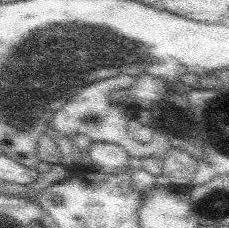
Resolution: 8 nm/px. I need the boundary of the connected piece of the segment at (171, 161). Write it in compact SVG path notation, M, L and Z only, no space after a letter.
M171 147L167 155L163 158L163 175L167 175L171 185L180 187L189 186L195 178L198 168L198 161L193 155Z

